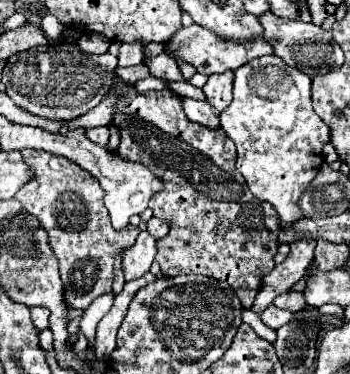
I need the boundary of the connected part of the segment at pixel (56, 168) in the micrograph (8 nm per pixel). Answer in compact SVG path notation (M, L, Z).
M22 149L20 153L26 163L30 163L34 179L30 179L30 183L18 191L16 199L28 213L36 215L40 225L48 231L50 247L60 261L66 301L74 309L86 309L96 297L112 291L114 257L118 251L126 251L136 243L140 229L126 225L122 231L116 231L112 227L110 215L102 201L104 191L98 179L76 163L48 151Z

